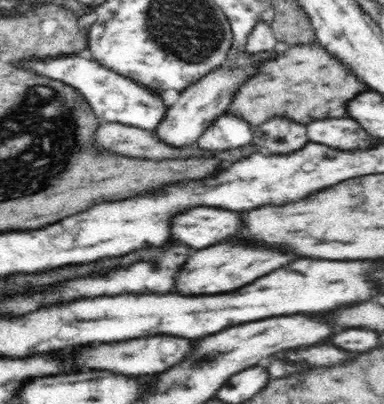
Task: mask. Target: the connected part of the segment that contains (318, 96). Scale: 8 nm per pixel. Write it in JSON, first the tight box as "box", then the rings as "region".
{"box":[230,41,368,125],"region":[[[316,41],[283,48],[276,57],[264,61],[258,71],[244,81],[231,101],[230,113],[246,119],[250,125],[260,125],[278,115],[290,117],[302,125],[308,125],[314,119],[348,117],[348,101],[368,91],[368,87],[364,87],[344,63],[328,55],[328,51]]]}

